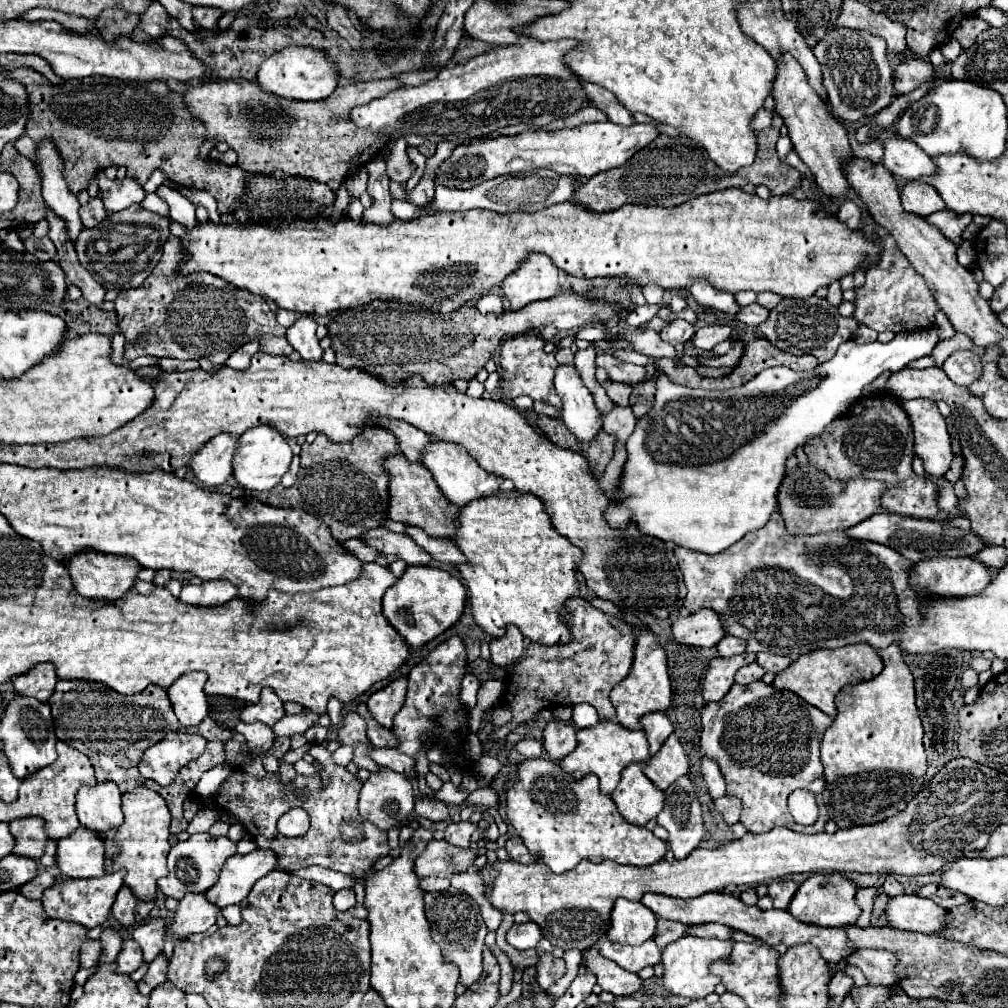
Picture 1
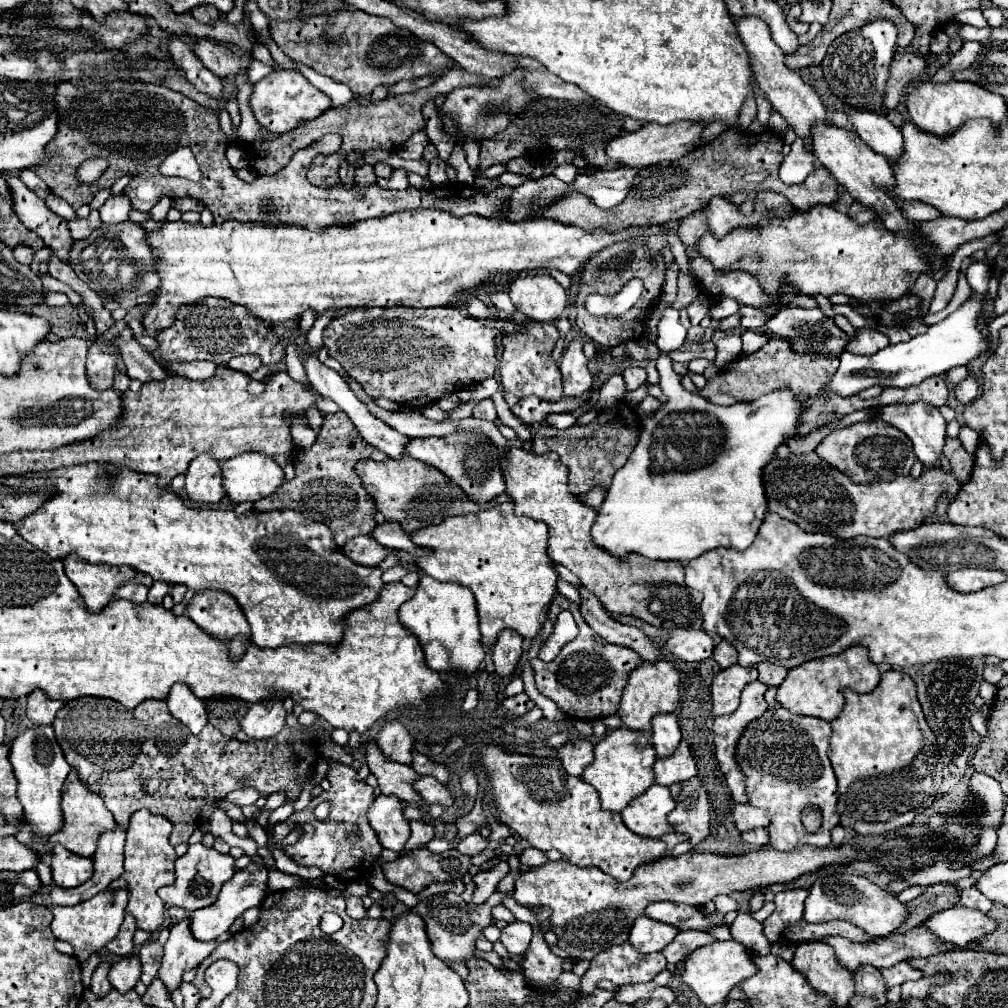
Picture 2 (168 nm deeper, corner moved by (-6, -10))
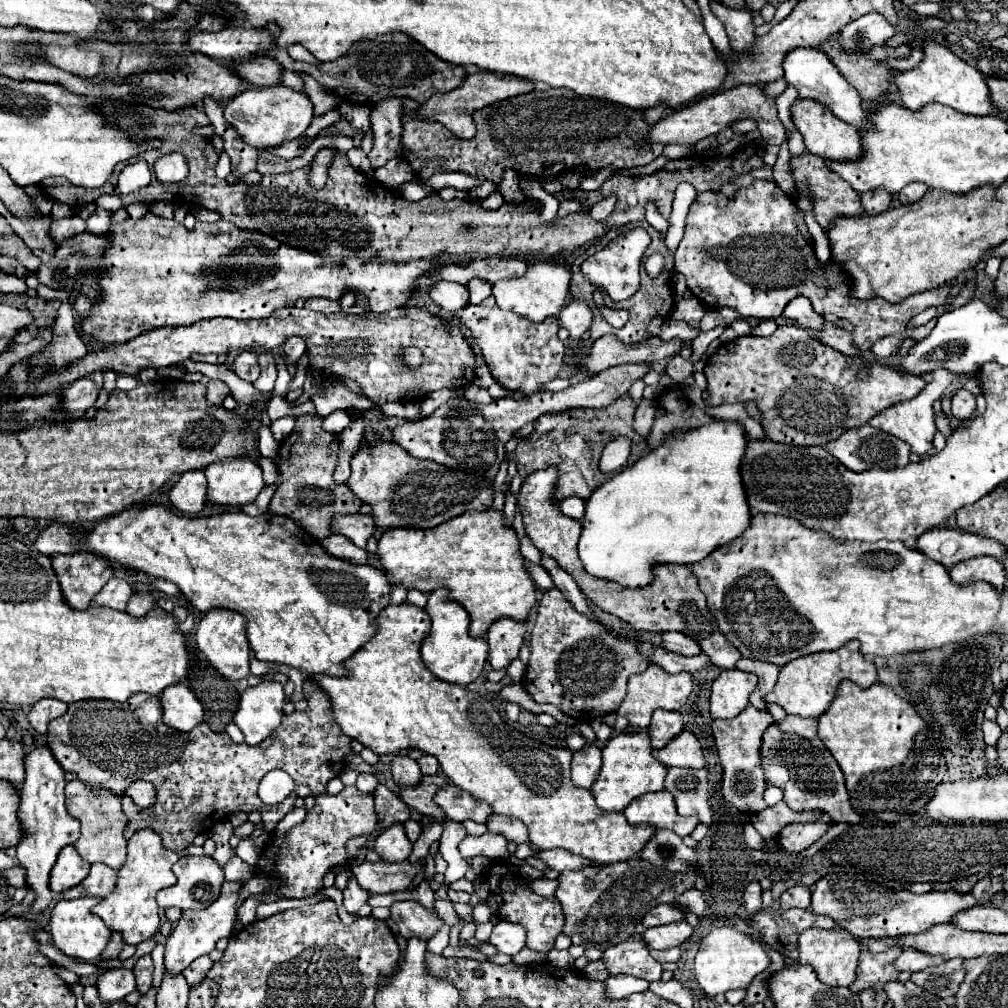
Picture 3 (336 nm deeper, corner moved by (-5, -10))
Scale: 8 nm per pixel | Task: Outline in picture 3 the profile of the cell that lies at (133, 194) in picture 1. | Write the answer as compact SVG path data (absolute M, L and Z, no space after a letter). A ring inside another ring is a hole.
M97 206L97 210L87 218L87 232L91 232L91 234L107 234L107 230L111 226L111 216L113 216L113 212Z

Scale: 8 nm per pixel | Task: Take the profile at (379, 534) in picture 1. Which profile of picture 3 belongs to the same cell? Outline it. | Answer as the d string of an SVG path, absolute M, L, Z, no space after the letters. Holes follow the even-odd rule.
M335 534L335 536L329 536L325 540L321 540L323 548L327 552L331 552L335 558L341 558L341 560L347 560L351 564L367 564L369 562L369 552L365 548L357 548L347 536L343 534Z

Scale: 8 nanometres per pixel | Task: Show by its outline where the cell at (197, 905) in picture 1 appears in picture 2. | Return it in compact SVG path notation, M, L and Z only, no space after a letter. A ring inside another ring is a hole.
M188 920L176 924L170 930L170 938L164 946L164 958L158 976L170 994L180 988L182 974L198 966L217 946L215 941L198 942L192 936L188 924Z

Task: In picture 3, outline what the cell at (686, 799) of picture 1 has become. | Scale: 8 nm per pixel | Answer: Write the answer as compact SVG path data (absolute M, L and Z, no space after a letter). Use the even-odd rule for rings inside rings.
M671 768L665 778L665 790L675 796L679 816L697 816L701 824L711 824L707 770Z

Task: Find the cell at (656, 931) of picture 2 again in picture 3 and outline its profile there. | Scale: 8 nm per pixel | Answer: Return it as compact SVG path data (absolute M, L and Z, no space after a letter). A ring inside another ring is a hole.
M675 922L675 924L669 924L669 926L647 928L641 934L641 938L645 940L645 944L649 948L667 950L667 948L673 948L673 946L681 946L691 934L693 934L693 928L687 922Z

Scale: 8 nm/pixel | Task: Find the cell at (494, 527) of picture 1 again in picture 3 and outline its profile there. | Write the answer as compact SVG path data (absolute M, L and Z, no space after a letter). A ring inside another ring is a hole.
M489 508L483 512L463 512L461 516L447 520L429 530L407 530L393 528L379 538L377 550L381 564L389 576L391 584L401 584L403 588L419 588L421 592L431 592L437 588L449 588L451 600L463 604L471 616L469 634L473 638L483 638L493 622L501 618L511 618L515 622L525 622L531 608L535 606L537 586L525 568L525 558L519 552L519 536L513 526L505 526L503 512Z

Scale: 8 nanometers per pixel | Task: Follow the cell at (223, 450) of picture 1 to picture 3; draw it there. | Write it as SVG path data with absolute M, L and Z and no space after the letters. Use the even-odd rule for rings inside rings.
M191 470L179 478L179 482L169 492L171 504L189 514L197 514L207 502L207 478L203 470Z

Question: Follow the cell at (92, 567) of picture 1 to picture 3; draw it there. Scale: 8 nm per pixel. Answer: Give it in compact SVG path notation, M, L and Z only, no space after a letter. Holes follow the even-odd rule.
M85 552L55 554L51 556L51 564L59 576L59 584L67 596L67 602L71 602L77 610L89 608L93 596L113 578L111 566L105 566L101 574L93 574L85 560Z

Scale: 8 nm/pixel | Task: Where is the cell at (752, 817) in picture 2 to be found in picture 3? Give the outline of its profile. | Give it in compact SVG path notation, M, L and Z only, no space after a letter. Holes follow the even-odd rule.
M779 802L777 806L769 806L763 812L751 814L753 826L757 828L757 832L767 838L773 840L775 836L779 836L779 832L795 822L811 822L811 820L821 820L825 814L821 810L803 810L803 812L795 812L791 808L787 808L783 802Z

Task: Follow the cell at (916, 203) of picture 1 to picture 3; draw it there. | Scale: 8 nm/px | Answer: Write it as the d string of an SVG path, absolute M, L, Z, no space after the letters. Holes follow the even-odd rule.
M909 184L907 188L903 188L903 192L899 192L899 202L901 204L913 204L913 202L921 200L925 192L927 192L925 184Z

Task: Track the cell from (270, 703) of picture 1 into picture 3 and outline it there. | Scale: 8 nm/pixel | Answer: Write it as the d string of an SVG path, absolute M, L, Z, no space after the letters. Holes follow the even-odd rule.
M261 682L259 686L249 686L241 694L239 710L233 722L245 736L245 742L255 746L261 744L273 730L281 724L283 718L283 704L285 692L283 686L277 682Z

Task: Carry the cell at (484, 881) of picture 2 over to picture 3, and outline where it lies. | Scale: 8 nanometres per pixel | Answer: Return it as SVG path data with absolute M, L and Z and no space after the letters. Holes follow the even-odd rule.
M479 902L477 906L473 906L475 922L489 922L489 916L491 916L491 908L487 902Z

